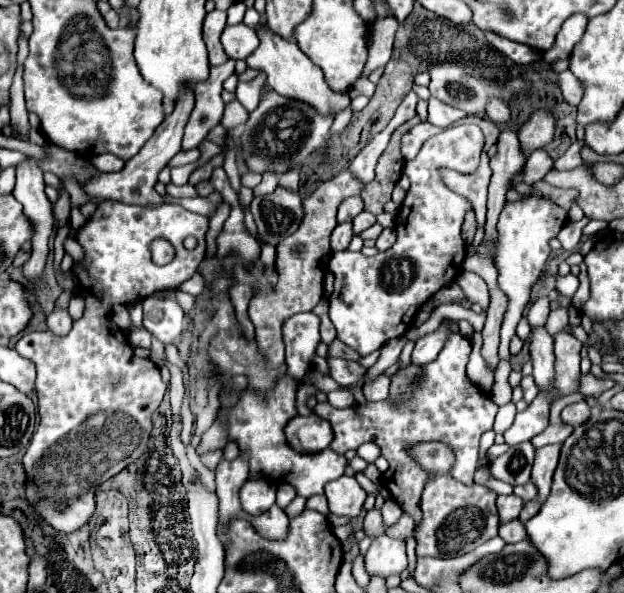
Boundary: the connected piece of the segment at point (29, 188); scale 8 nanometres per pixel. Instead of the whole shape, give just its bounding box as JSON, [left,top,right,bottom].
[16,158,52,280]

